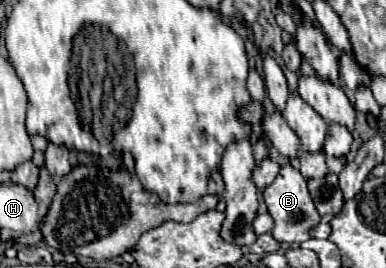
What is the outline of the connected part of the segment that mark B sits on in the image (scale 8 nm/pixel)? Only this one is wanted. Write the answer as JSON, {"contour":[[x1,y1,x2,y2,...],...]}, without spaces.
{"contour":[[291,164,281,166,281,170,279,170,277,178,273,180,273,184,269,184,263,190,263,200,267,204,267,212,275,220,271,236,277,242,299,242,301,244,301,242,305,242,305,240,311,238,311,230,321,222,321,214,317,214,317,208,313,206,313,200,309,196,307,180]]}

